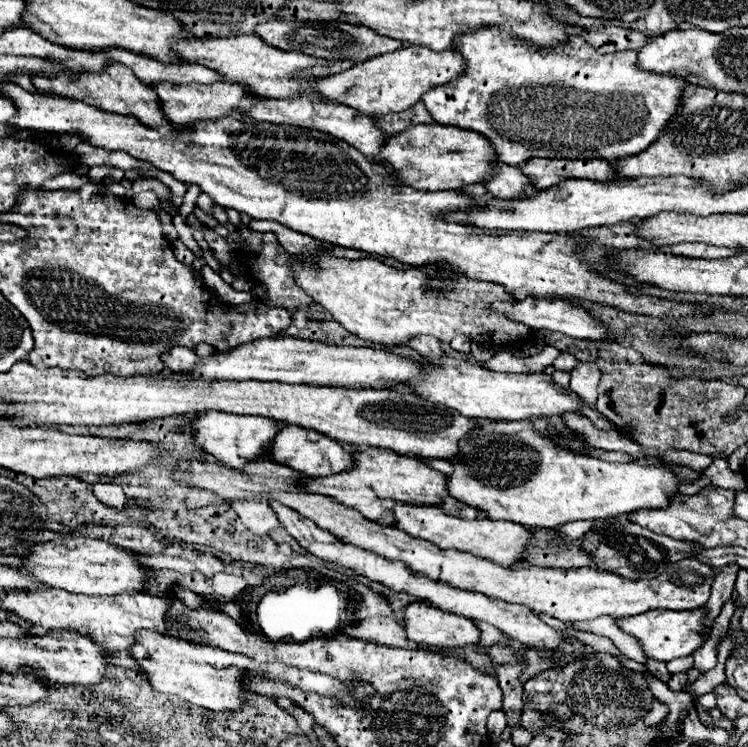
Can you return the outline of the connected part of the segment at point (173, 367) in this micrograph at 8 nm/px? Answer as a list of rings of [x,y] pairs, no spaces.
[[[183,346],[173,348],[171,352],[165,352],[163,354],[165,366],[171,372],[175,372],[175,374],[187,374],[187,372],[191,372],[191,368],[195,368],[197,360],[199,360],[199,356],[195,354],[195,350],[183,348]]]

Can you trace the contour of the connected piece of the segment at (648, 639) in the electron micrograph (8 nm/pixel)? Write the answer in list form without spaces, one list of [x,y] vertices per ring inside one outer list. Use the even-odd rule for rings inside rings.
[[[695,608],[695,610],[649,610],[637,616],[627,616],[627,618],[619,618],[617,624],[631,636],[635,636],[641,644],[643,650],[649,658],[655,658],[659,662],[669,662],[681,656],[691,656],[693,652],[697,652],[703,644],[705,644],[705,636],[703,632],[707,630],[705,620],[707,620],[709,612],[707,608]]]

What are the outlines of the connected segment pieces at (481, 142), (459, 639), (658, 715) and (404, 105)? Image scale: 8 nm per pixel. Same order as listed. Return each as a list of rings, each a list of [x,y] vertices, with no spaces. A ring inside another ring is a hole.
[[[435,122],[417,124],[401,134],[391,136],[385,142],[379,160],[387,164],[399,176],[399,180],[403,180],[403,184],[409,184],[417,190],[459,190],[467,184],[487,182],[501,164],[499,156],[495,156],[495,148],[491,148],[491,142],[479,136],[479,132],[467,132]]]
[[[413,602],[405,610],[407,638],[435,648],[463,648],[479,642],[479,628],[469,618],[443,612],[429,602]]]
[[[655,700],[653,706],[651,706],[651,712],[645,716],[645,722],[651,724],[651,726],[653,726],[653,724],[659,724],[667,714],[669,714],[669,708],[667,708],[663,702]]]
[[[409,44],[395,52],[369,58],[363,64],[353,66],[345,72],[327,76],[317,82],[317,90],[327,100],[335,100],[339,104],[351,106],[363,114],[377,118],[381,114],[403,112],[411,108],[433,86],[441,86],[451,80],[457,80],[459,76],[463,76],[463,72],[465,72],[465,60],[457,50],[431,52],[429,48]]]

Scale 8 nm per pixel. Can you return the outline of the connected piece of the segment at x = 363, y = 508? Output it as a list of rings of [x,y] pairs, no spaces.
[[[367,448],[353,456],[357,466],[351,472],[341,472],[325,478],[307,478],[305,486],[309,492],[327,494],[331,498],[337,498],[341,504],[351,506],[359,510],[365,518],[375,520],[383,526],[393,524],[391,504],[393,502],[407,502],[407,504],[443,504],[445,512],[459,516],[459,518],[479,518],[479,510],[471,508],[459,500],[455,500],[449,490],[449,478],[433,468],[429,468],[421,458],[411,458],[403,454],[395,454],[391,450],[383,448]]]

